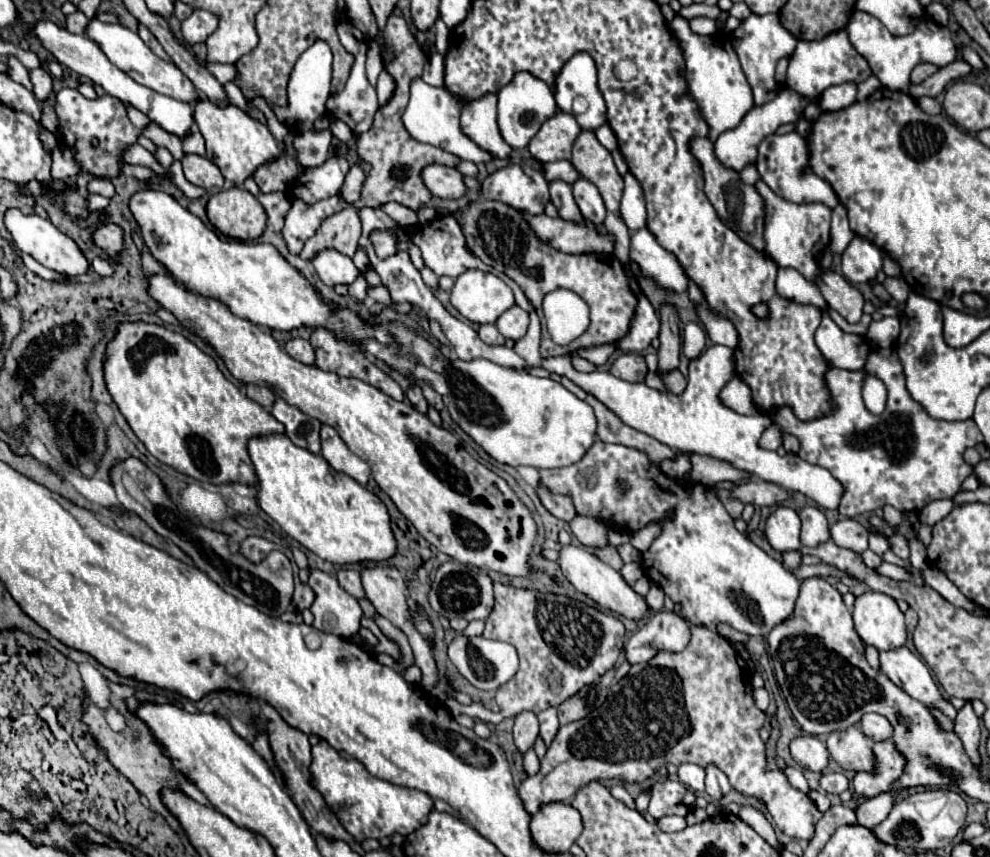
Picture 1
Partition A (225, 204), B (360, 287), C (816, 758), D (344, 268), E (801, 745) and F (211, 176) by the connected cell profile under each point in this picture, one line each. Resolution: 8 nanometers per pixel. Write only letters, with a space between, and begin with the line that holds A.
A
B
C E
D
F

